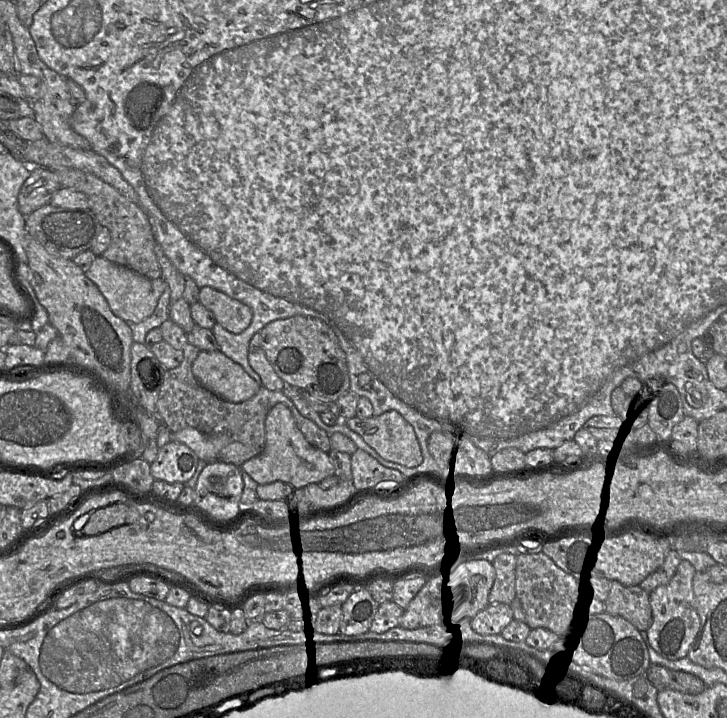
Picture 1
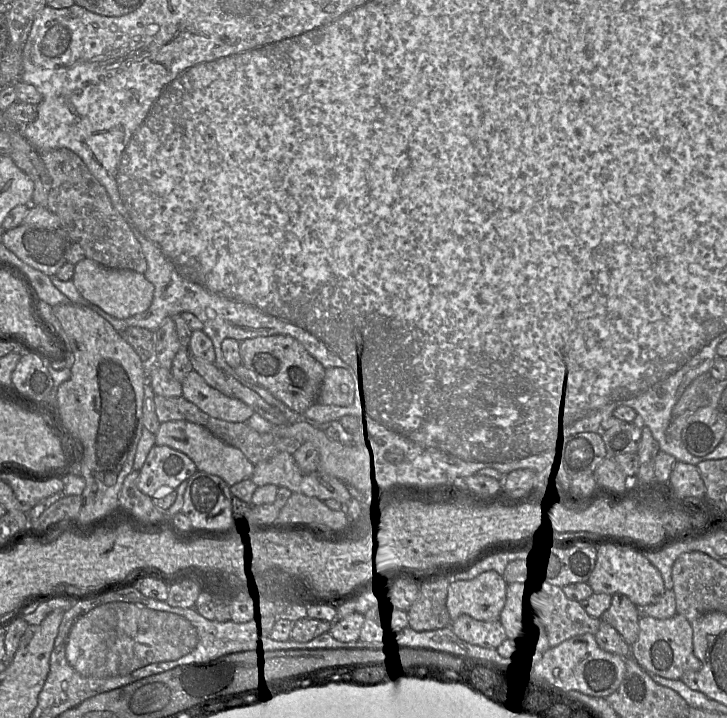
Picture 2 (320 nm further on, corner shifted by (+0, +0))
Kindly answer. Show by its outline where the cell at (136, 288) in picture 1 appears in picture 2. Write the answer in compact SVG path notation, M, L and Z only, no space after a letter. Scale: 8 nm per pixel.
M88 258L75 265L72 281L88 302L117 319L127 319L145 312L154 297L154 285L144 274L130 269L110 269Z

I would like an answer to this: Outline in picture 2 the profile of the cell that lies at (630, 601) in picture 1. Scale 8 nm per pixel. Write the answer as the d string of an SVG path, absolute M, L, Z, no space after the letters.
M613 594L611 605L600 620L611 625L629 646L637 640L639 634L637 607L625 595Z

